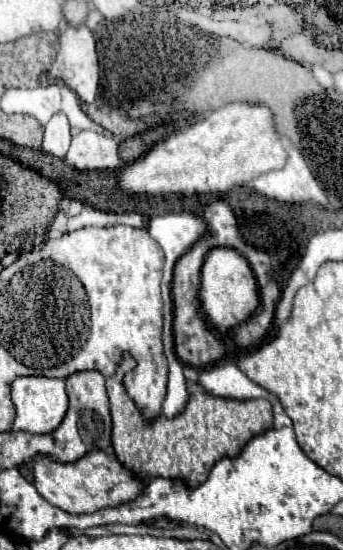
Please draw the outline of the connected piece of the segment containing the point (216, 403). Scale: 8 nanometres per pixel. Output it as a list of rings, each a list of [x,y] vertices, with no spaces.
[[[187,367],[185,377],[189,389],[189,401],[185,409],[171,419],[157,415],[151,417],[151,421],[127,395],[123,375],[115,373],[107,377],[107,395],[113,417],[113,449],[117,459],[141,479],[181,477],[191,487],[201,485],[221,457],[239,455],[251,437],[273,427],[273,411],[267,399],[239,401],[229,397],[213,397],[199,385],[199,369],[195,367]]]

